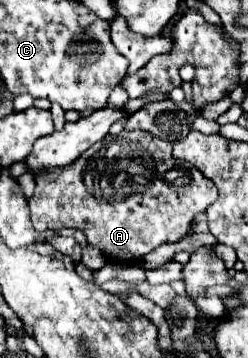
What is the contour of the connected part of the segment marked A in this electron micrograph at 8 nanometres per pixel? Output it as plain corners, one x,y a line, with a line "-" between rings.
123,130
117,136
107,134
103,142
91,146
71,166
37,174
35,182
37,188
29,200
29,208
31,222
37,232
61,228
83,230
91,246
97,246
107,258
115,258
125,264
137,264
137,260
161,244
177,242
191,230
193,218
217,200
215,184
209,178
205,178
195,166
175,160
171,156
171,144
145,130

